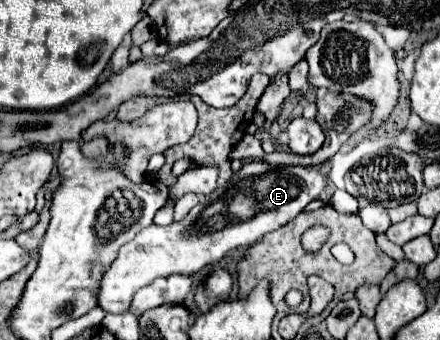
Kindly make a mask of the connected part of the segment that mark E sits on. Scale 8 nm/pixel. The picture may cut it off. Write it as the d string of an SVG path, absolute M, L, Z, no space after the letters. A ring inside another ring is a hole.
M330 160L324 164L318 164L318 166L270 166L266 162L244 164L236 176L236 188L234 188L234 180L230 180L230 182L226 182L224 188L222 186L216 188L210 196L200 196L200 202L190 210L188 218L184 218L182 222L172 222L168 226L148 226L142 232L138 232L134 236L134 240L124 244L118 252L118 258L106 270L106 276L102 276L102 280L100 280L98 306L104 308L106 312L114 312L114 314L126 312L132 302L134 292L138 288L150 284L152 280L156 280L160 276L168 276L168 274L196 274L204 266L210 266L210 264L222 260L232 248L250 246L250 244L258 242L264 234L288 224L304 210L304 206L308 202L316 200L322 194L322 190L326 188L328 178L322 172L322 168L326 168L328 164L330 164Z

